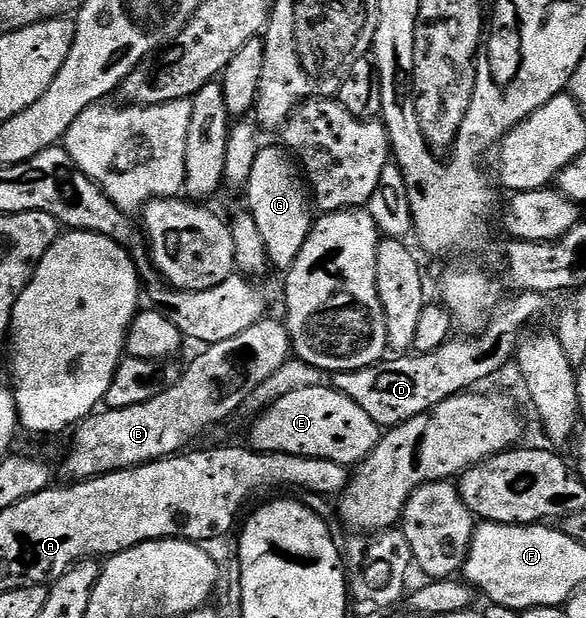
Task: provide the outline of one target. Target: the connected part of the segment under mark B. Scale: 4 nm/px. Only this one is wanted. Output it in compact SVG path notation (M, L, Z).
M272 316L256 322L247 332L239 332L239 336L231 336L231 340L214 342L206 345L205 350L189 367L181 370L181 378L167 392L155 396L155 400L147 400L143 404L135 404L131 408L118 410L102 409L85 419L76 427L77 435L73 438L73 447L65 458L65 470L70 479L84 480L98 478L101 474L109 474L113 470L127 470L131 466L143 466L146 462L157 462L161 458L172 458L184 451L192 438L200 436L204 430L220 424L238 409L244 407L251 392L259 388L291 357L289 333L284 321L277 322Z

